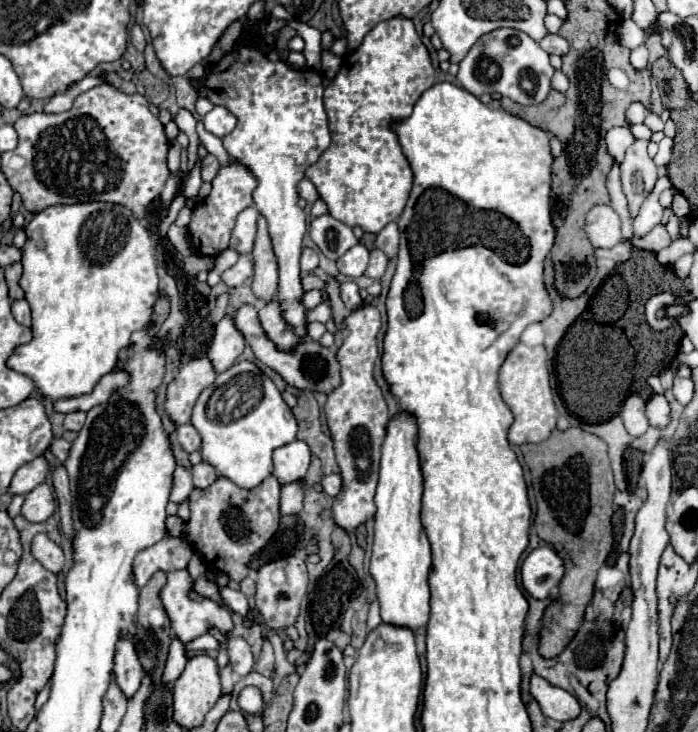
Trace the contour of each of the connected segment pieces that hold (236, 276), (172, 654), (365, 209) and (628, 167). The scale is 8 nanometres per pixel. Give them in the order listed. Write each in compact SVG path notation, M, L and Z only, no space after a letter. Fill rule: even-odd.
M245 254L245 256L239 256L237 264L223 274L223 282L225 282L227 286L239 286L239 284L243 284L249 276L253 276L253 258L251 258L249 254Z
M173 638L171 642L171 648L169 648L169 658L167 658L167 664L165 664L165 684L169 684L169 688L175 684L177 676L181 676L181 672L185 670L185 664L187 664L187 656L185 656L185 646L179 638Z
M393 16L379 22L361 42L359 48L343 56L341 70L333 82L325 88L325 112L329 116L331 146L321 154L321 158L307 168L305 178L309 178L319 196L325 200L329 214L349 226L361 226L365 232L379 232L391 220L397 220L409 200L413 186L413 170L401 150L397 134L391 124L409 118L415 102L425 90L435 84L435 68L431 56L421 42L411 18Z
M635 140L627 148L625 160L619 166L623 190L629 200L629 208L631 208L631 216L637 216L641 202L647 198L647 194L651 192L659 176L659 168L649 158L647 146L649 146L649 140Z

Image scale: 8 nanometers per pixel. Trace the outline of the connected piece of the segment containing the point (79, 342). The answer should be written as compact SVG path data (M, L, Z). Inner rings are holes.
M105 202L49 206L35 214L25 226L25 234L27 244L21 248L23 276L19 284L33 310L33 340L19 346L7 366L33 378L43 396L51 400L89 394L99 378L113 368L119 350L131 344L131 334L151 322L153 306L159 298L153 238L129 208Z

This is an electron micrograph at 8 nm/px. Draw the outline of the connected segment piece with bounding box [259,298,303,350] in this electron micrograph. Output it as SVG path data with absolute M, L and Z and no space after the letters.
M277 298L259 306L259 320L261 320L267 336L281 350L287 350L287 348L295 346L299 340L303 340L301 336L297 336L293 332L293 326L283 318L283 308L281 308L281 302Z

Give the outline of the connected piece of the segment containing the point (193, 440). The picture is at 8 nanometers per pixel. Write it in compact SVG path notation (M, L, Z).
M191 422L177 426L175 436L177 436L177 440L179 440L179 444L183 446L185 452L195 452L195 450L201 448L201 436L199 436L199 432L193 428Z

